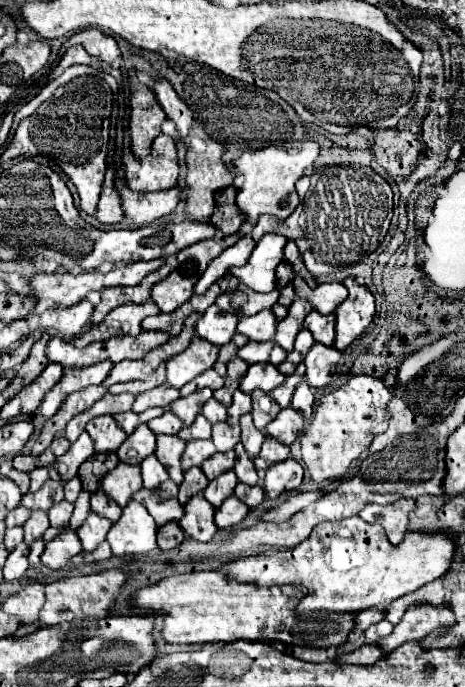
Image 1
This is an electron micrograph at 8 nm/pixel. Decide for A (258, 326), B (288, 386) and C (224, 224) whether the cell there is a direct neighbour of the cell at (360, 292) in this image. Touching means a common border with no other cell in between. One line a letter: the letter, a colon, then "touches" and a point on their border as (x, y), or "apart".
A: apart
B: apart
C: apart

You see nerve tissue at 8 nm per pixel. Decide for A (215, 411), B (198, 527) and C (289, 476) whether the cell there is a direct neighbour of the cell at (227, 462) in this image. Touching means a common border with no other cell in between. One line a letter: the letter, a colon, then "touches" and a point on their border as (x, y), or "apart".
A: apart
B: apart
C: apart

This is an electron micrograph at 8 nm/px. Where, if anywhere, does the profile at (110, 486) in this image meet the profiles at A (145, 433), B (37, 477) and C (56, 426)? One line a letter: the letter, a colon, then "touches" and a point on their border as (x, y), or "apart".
A: touches (129, 464)
B: apart
C: apart

